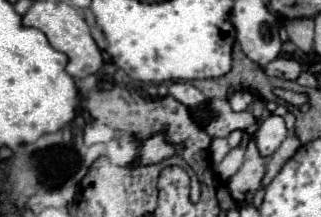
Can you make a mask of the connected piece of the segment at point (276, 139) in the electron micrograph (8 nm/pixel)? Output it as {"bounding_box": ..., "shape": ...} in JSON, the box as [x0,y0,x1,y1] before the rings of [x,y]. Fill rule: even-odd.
{"bounding_box":[256,114,288,158],"shape":[[[270,114],[268,118],[262,120],[260,130],[258,130],[258,134],[256,134],[258,152],[260,152],[264,158],[272,156],[272,154],[278,150],[278,146],[282,144],[282,140],[286,138],[286,134],[288,134],[288,130],[286,130],[286,126],[284,126],[284,120],[282,120],[280,116],[272,116],[272,114]]]}

